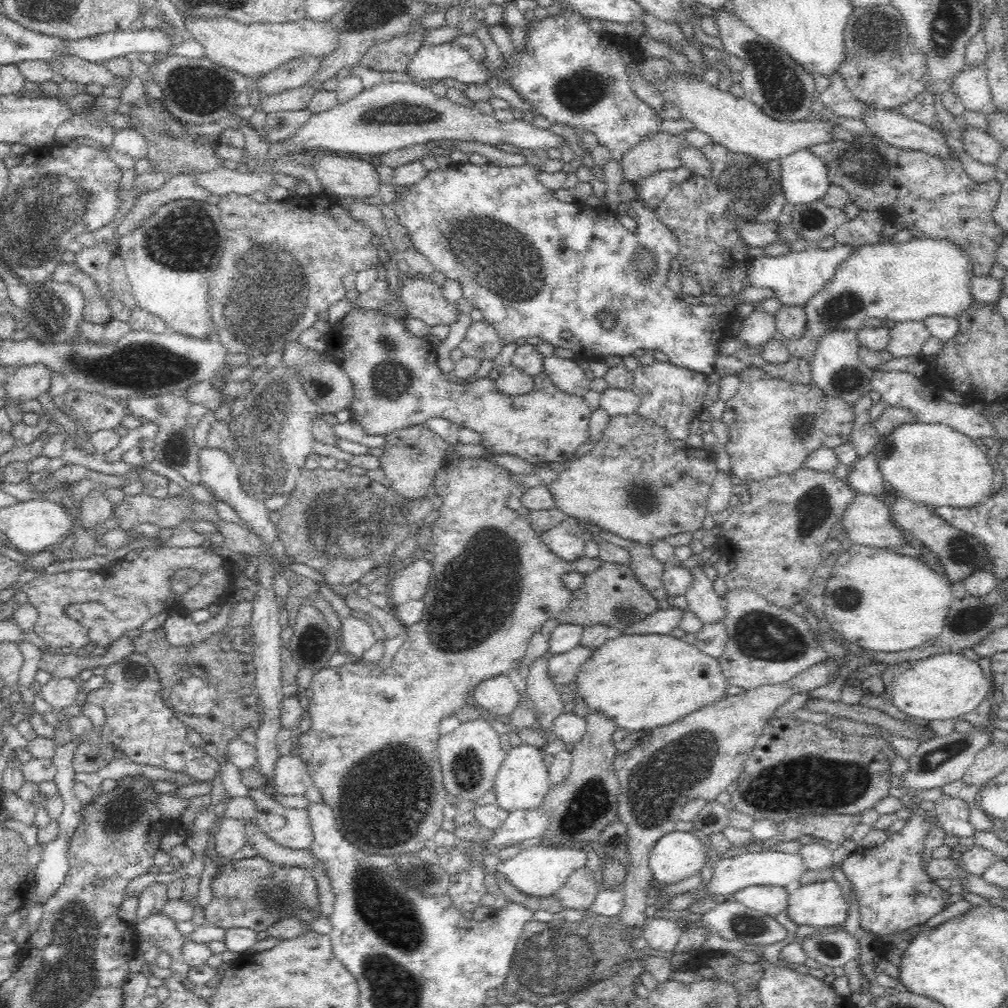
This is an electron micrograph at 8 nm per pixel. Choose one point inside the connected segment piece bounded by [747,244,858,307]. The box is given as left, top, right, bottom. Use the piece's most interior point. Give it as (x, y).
(796, 277)

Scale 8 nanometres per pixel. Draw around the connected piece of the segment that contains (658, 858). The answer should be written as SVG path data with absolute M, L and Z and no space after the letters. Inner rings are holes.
M674 830L654 844L646 862L654 882L678 884L700 873L706 855L706 844L702 844L694 834Z

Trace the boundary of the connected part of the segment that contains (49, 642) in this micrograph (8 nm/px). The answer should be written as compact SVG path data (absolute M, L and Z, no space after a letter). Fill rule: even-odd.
M74 569L68 572L46 573L36 578L21 588L28 595L28 600L38 611L39 617L33 627L35 632L49 649L60 650L60 648L72 648L73 651L90 646L88 630L82 627L78 621L68 617L64 608L73 604L85 604L99 601L102 596L104 577L100 572Z

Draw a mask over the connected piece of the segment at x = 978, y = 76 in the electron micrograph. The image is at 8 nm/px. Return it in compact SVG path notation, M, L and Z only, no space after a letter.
M985 64L982 67L966 65L953 82L953 92L970 112L989 114L999 112L992 98Z

